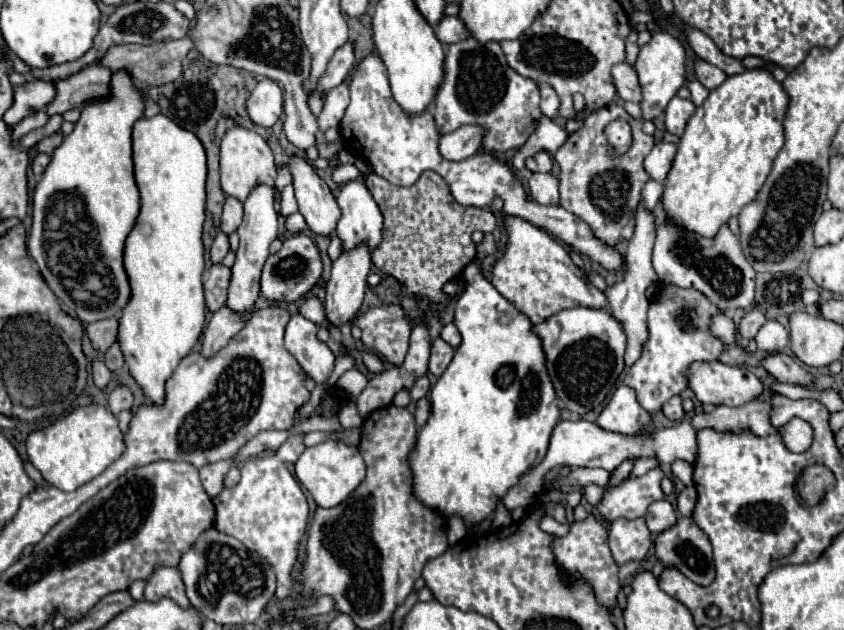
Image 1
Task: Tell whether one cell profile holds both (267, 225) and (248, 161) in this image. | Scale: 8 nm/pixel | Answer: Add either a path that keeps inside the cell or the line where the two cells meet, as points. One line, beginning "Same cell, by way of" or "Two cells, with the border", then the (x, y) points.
Two cells, with the border (244, 203), (251, 190), (257, 184), (263, 183), (274, 187)

